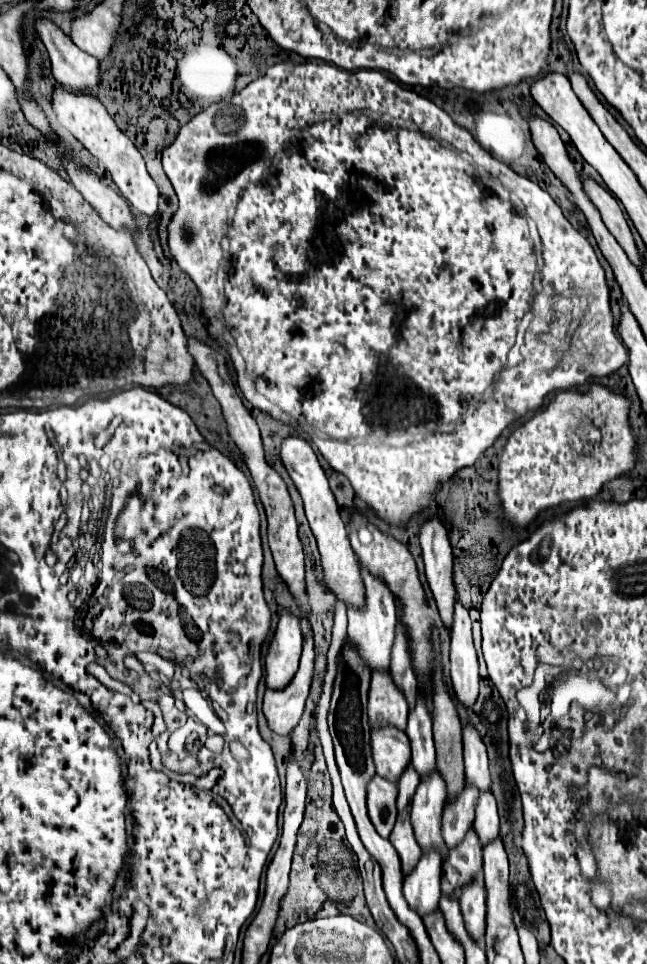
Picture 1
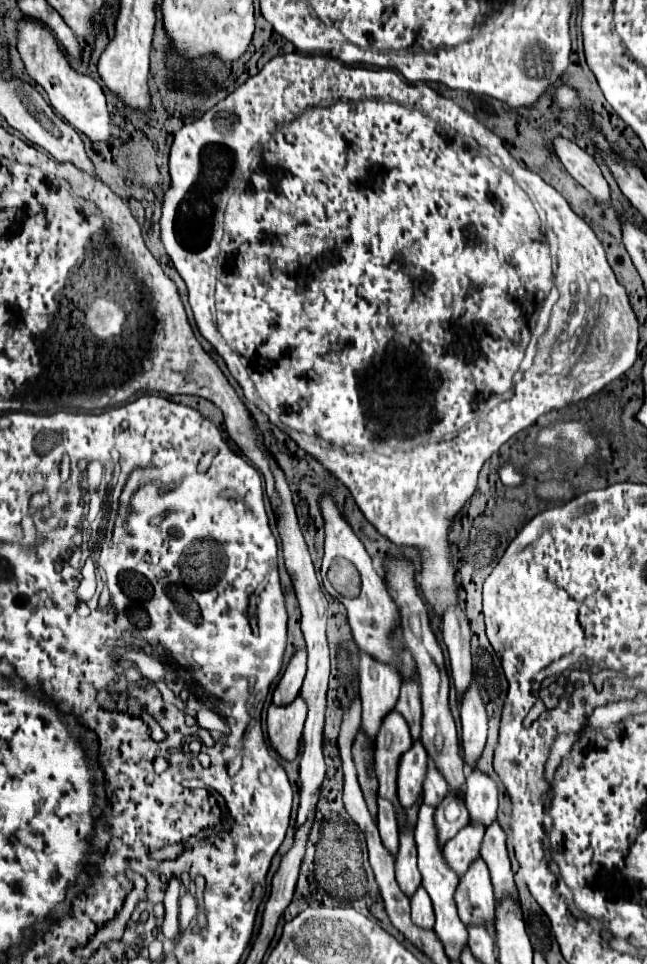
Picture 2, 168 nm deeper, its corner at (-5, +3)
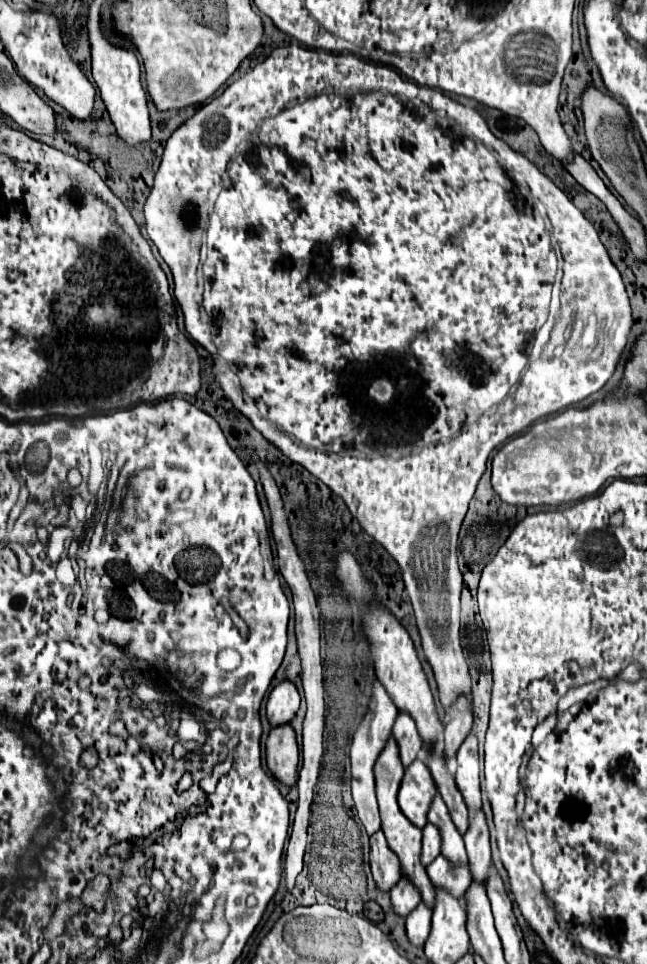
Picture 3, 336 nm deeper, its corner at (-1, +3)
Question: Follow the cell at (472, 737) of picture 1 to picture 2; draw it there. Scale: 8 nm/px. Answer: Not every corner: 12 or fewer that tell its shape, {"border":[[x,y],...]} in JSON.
{"border":[[473,769],[463,791],[469,819],[487,827],[497,815],[497,783]]}

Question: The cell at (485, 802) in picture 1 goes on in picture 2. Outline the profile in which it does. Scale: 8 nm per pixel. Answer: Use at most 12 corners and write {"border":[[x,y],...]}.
{"border":[[495,819],[487,827],[485,859],[495,899],[517,897],[505,841]]}

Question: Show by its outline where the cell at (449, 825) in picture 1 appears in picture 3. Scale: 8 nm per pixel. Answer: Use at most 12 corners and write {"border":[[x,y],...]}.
{"border":[[445,857],[427,865],[435,887],[461,899],[471,883],[469,867]]}

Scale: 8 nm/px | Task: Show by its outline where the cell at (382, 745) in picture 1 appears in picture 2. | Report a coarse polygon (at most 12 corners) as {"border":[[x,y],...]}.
{"border":[[423,743],[401,755],[397,795],[411,807],[421,795],[427,769]]}

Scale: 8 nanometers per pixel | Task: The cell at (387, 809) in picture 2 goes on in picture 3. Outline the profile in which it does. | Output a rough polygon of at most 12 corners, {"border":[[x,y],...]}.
{"border":[[383,831],[371,835],[371,873],[389,893],[401,879]]}

